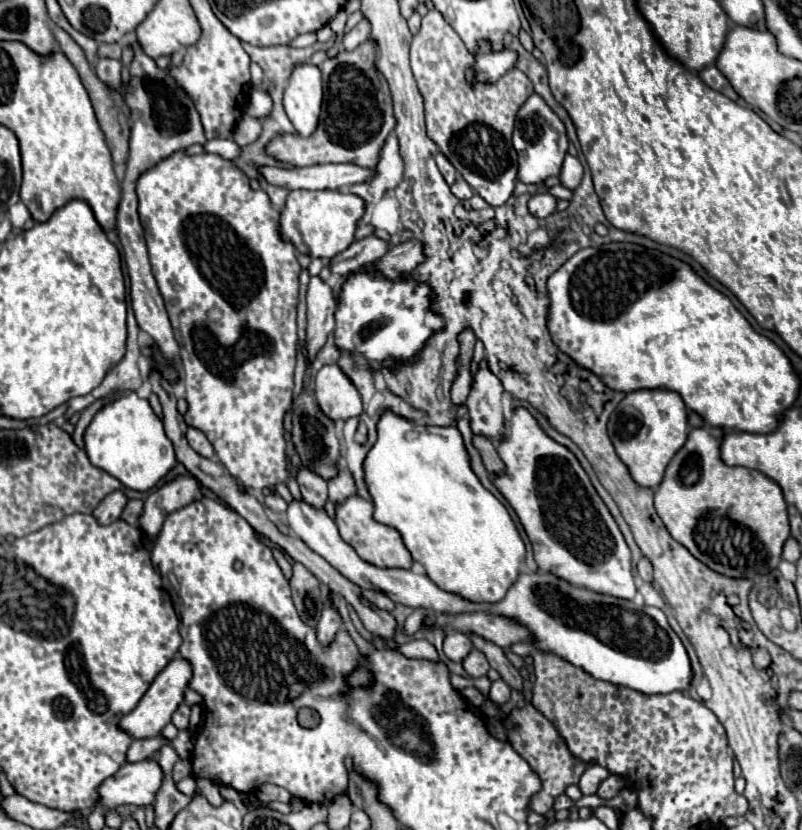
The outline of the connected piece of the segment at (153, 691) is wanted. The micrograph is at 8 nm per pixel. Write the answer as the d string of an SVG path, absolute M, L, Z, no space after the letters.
M176 656L176 658L154 678L154 682L150 684L148 692L142 696L142 700L138 702L138 706L136 706L130 714L126 714L126 716L120 718L118 728L120 728L122 732L128 732L128 736L138 738L138 740L140 740L140 738L154 738L154 736L158 736L158 734L162 732L162 728L170 722L170 718L172 718L174 710L178 708L178 704L184 700L184 690L188 688L190 676L192 676L190 664L188 664L184 658Z

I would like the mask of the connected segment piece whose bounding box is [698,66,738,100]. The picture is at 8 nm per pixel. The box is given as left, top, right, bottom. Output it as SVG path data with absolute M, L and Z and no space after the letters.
M708 66L708 68L700 70L698 76L700 76L700 80L704 80L710 88L722 92L722 94L728 96L730 100L738 100L738 94L734 92L734 88L730 86L730 82L722 76L722 72L720 72L716 66Z

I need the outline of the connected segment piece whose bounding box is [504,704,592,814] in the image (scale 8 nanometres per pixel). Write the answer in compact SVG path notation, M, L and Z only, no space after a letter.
M530 704L524 708L514 708L504 718L504 728L508 732L508 742L530 764L530 768L540 776L542 790L536 792L536 796L532 796L532 800L528 804L528 810L532 810L536 814L546 814L548 810L552 810L554 798L564 794L564 790L570 784L578 784L584 770L588 766L592 766L592 764L584 764L584 760L576 760L576 756L572 756L572 752L568 752L568 746L564 744L564 738L560 738L560 734L556 732L554 724Z

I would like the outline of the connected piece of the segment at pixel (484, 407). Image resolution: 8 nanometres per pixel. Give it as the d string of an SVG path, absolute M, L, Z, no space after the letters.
M488 362L478 364L478 372L472 378L470 394L466 400L470 428L476 434L484 434L498 442L504 436L504 414L502 414L502 384L488 368Z

